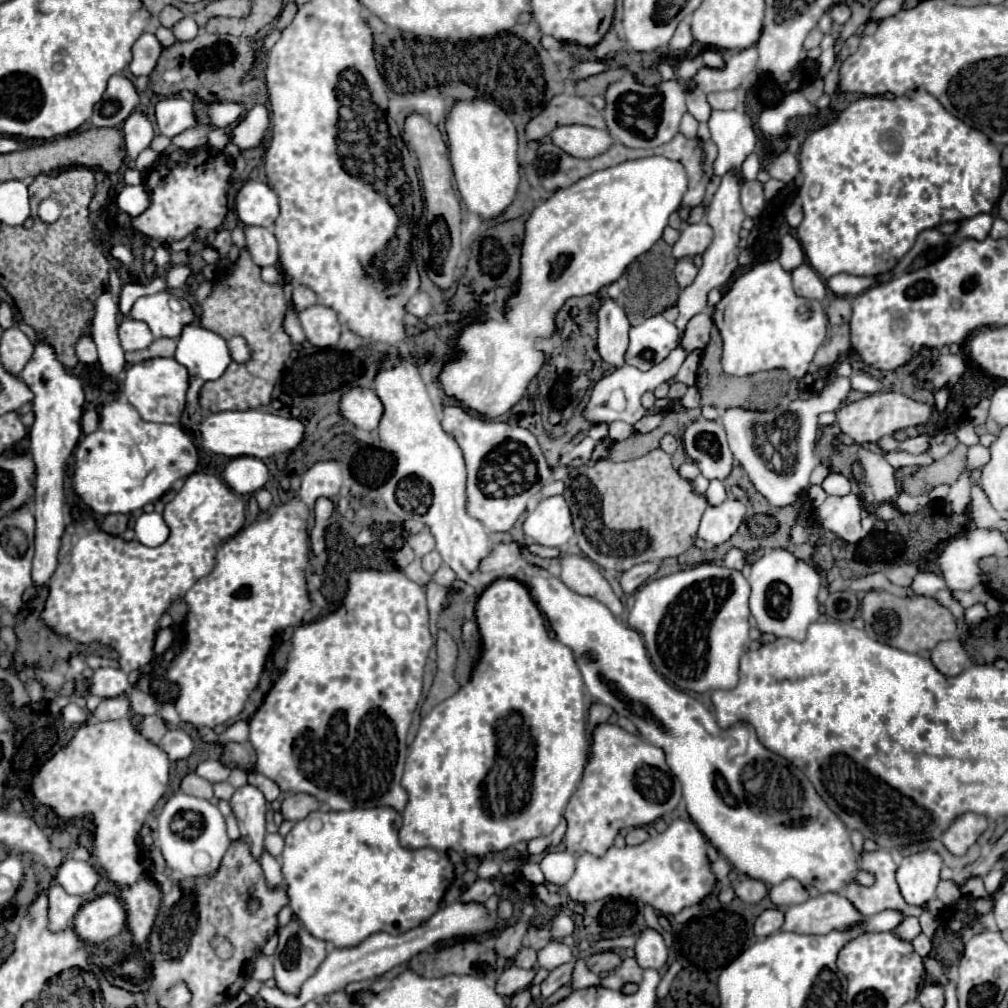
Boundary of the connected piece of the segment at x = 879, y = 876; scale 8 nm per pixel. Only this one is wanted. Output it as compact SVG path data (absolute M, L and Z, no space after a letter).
M873 851L861 855L863 869L871 871L875 875L875 883L871 887L859 887L851 883L851 887L845 889L845 897L853 903L853 907L863 915L875 915L885 909L891 909L903 913L905 916L919 917L919 913L929 911L927 907L909 907L899 891L899 885L895 881L897 863L891 859L889 851Z

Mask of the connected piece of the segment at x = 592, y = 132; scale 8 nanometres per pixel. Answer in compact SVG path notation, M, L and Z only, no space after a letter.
M585 125L557 127L555 131L551 131L551 141L565 153L579 159L591 159L595 155L601 155L613 143L611 135L607 135L605 129Z

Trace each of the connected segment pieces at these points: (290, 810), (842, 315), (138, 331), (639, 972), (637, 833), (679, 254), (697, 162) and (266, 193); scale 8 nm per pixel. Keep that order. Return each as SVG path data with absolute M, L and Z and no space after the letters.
M309 793L289 795L287 799L283 799L283 807L281 807L281 811L285 813L285 819L289 821L301 821L317 809L321 809L321 803Z
M835 297L827 305L827 317L831 325L841 325L847 323L851 317L851 301L847 297Z
M123 319L119 325L119 341L125 351L137 351L149 347L153 343L153 335L145 323L135 319Z
M623 959L621 967L613 969L609 975L601 979L601 985L607 989L623 989L627 983L641 983L643 979L643 969L635 963L635 959Z
M637 827L637 829L631 829L627 835L625 835L625 841L627 845L639 845L643 841L649 839L649 833L643 829L643 827Z
M705 221L685 225L679 241L673 245L673 255L675 259L701 255L707 249L707 243L711 243L711 227L707 227Z
M677 133L661 147L661 155L673 161L681 161L687 171L703 171L703 147L699 139L687 139L685 135Z
M247 181L235 197L235 211L243 225L273 227L279 217L279 197L267 183Z

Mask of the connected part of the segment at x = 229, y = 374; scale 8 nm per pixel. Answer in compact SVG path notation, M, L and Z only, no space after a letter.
M247 249L239 251L229 275L219 275L211 295L201 303L201 325L221 337L243 335L253 349L253 357L245 365L231 363L221 379L211 381L211 413L217 411L249 411L271 401L271 391L283 371L293 343L283 329L287 313L285 293L279 285L269 285L261 279L261 269L253 263Z

